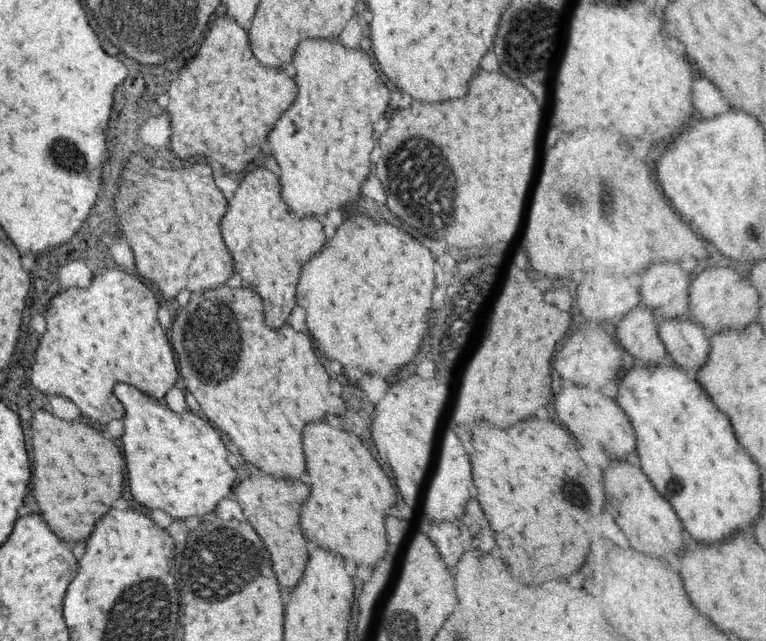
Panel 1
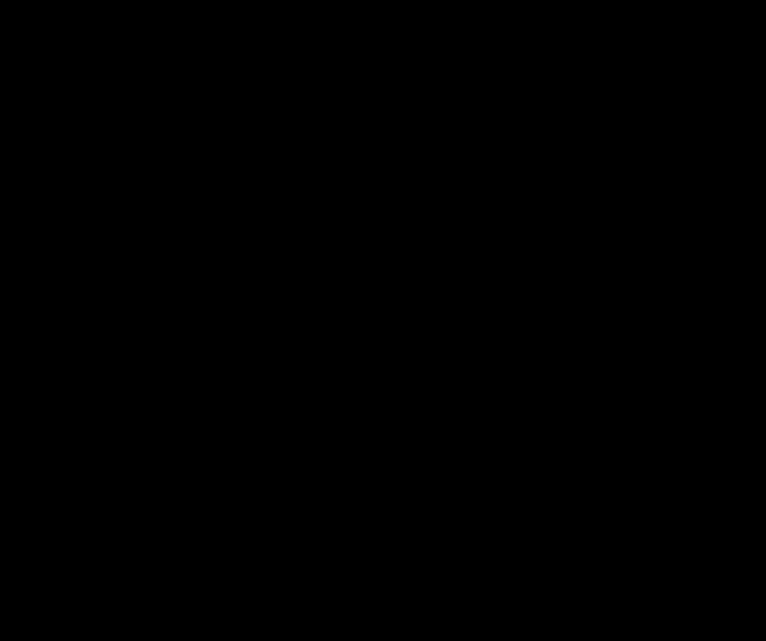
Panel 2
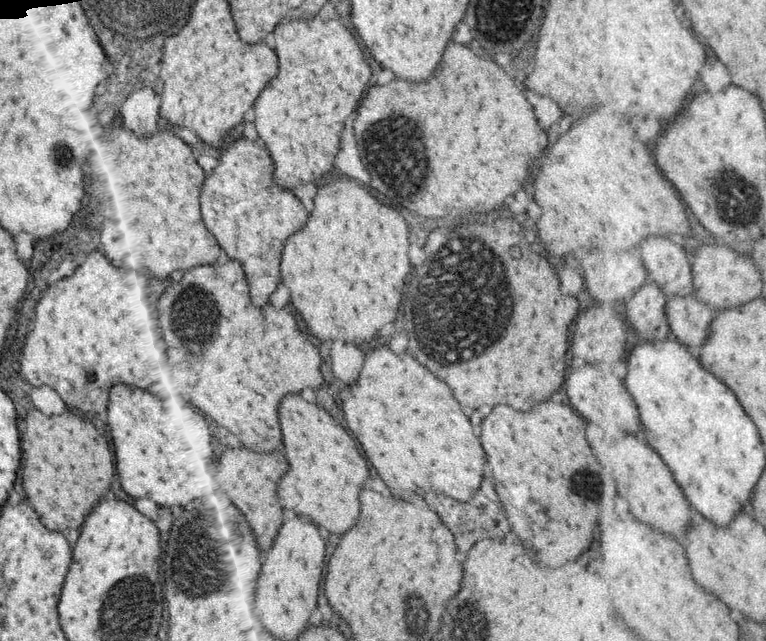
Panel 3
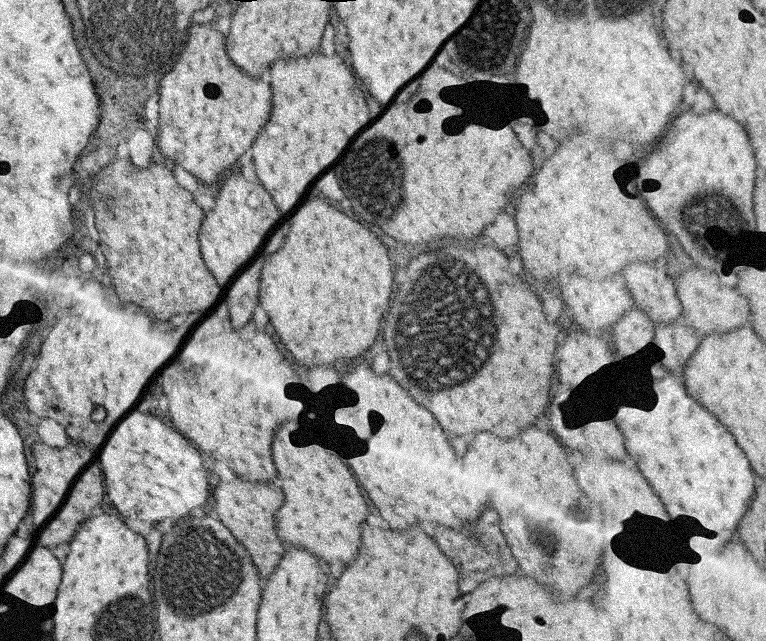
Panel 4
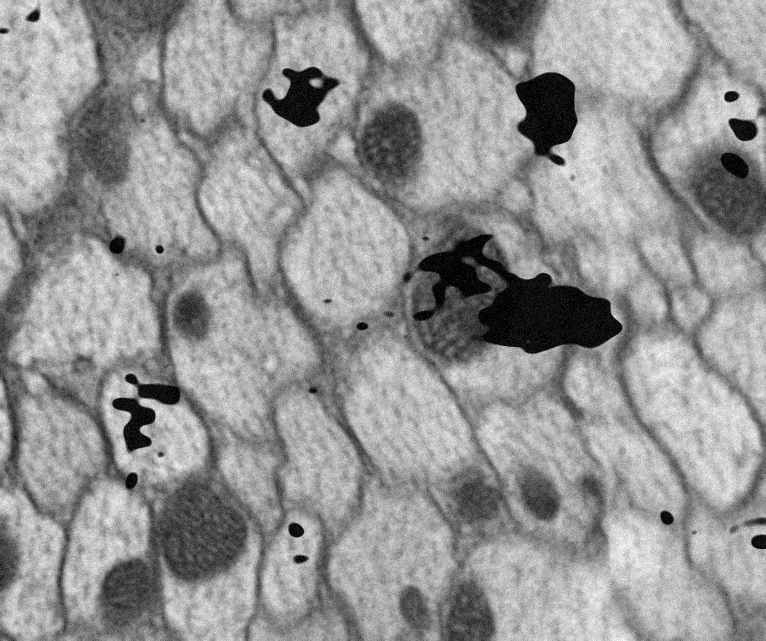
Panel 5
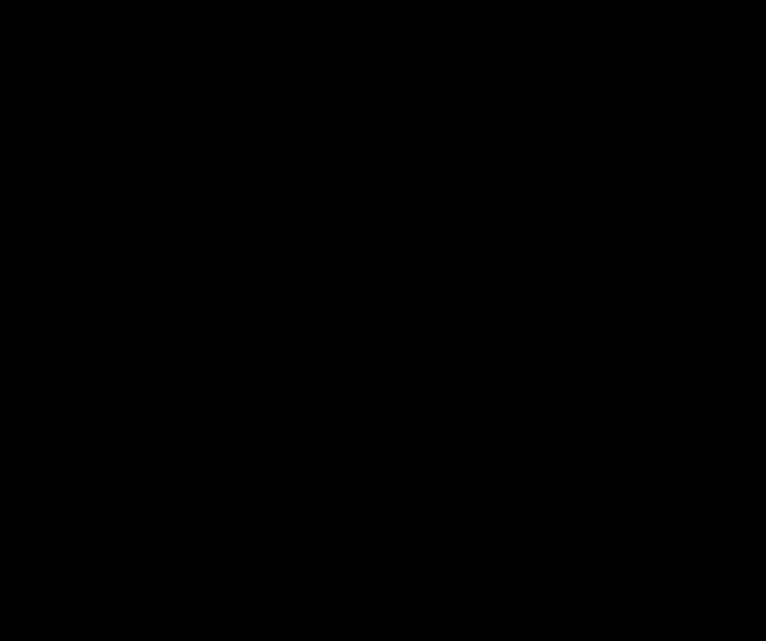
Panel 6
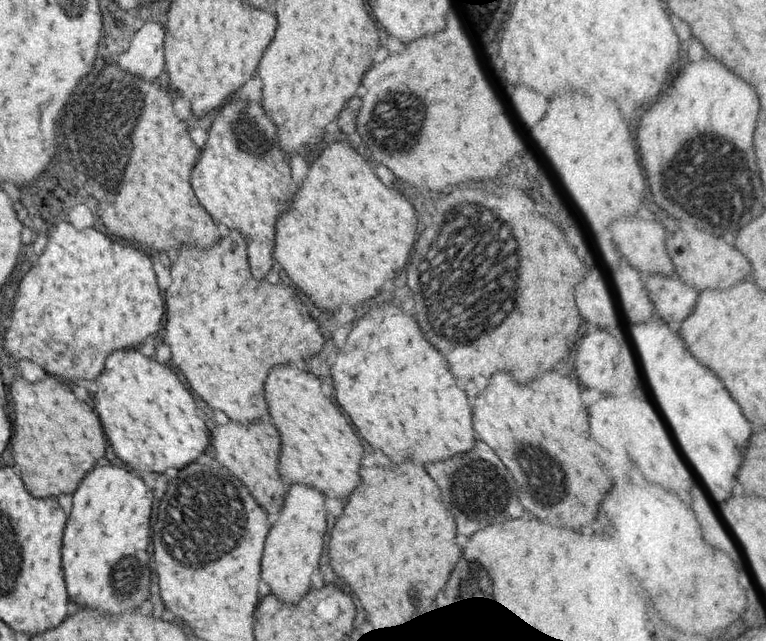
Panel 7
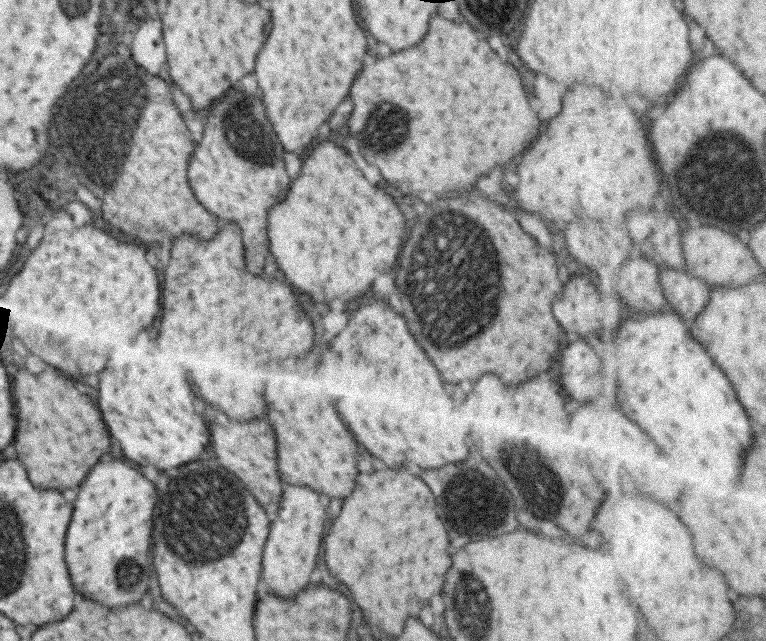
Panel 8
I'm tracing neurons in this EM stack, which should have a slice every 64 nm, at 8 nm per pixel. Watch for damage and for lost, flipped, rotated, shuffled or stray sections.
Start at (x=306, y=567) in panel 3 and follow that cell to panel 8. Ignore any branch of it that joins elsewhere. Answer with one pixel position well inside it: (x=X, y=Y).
(x=292, y=544)

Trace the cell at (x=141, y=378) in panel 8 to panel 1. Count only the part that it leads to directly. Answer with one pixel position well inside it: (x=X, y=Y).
(x=176, y=462)

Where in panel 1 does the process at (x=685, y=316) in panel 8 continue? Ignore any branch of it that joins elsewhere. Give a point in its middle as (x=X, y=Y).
(x=689, y=348)

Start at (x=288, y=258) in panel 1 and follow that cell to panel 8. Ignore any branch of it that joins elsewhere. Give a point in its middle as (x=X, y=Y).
(x=236, y=172)

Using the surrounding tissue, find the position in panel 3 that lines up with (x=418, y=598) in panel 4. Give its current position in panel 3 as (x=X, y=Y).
(x=413, y=555)

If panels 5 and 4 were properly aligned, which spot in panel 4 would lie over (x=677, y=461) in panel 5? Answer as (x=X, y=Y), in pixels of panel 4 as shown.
(x=663, y=489)

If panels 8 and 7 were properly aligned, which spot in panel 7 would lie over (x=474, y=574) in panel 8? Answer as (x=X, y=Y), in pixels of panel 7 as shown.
(x=477, y=559)

